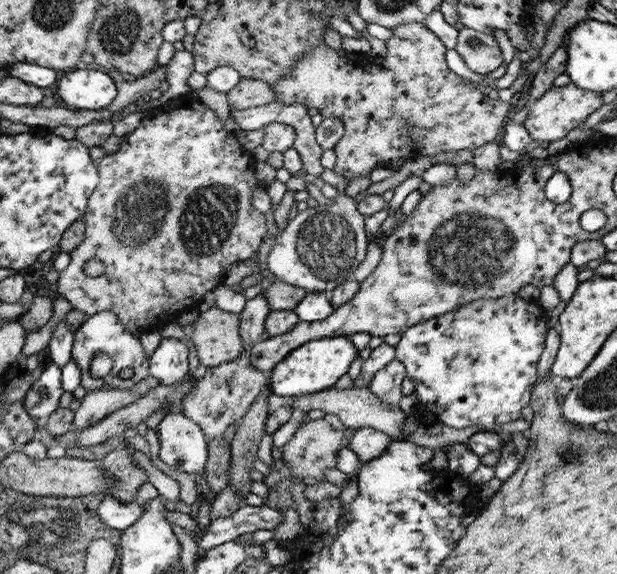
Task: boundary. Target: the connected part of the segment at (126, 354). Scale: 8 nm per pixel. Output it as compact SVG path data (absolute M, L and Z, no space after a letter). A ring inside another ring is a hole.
M108 312L96 313L87 317L84 323L74 333L74 346L71 351L72 361L78 363L83 369L81 386L87 390L95 391L96 389L104 390L104 387L112 386L112 390L120 389L132 391L139 382L150 375L148 359L138 337L132 331L128 330L118 318L118 315ZM105 354L112 359L111 373L104 379L95 379L91 375L92 361L99 355ZM130 368L134 373L130 379L121 379L120 372L123 369Z

